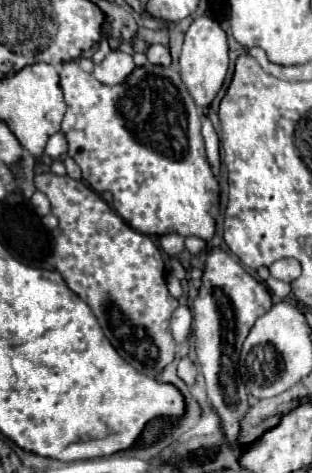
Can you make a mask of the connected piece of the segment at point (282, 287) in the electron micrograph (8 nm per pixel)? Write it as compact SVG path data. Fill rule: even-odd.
M269 277L267 281L265 281L265 285L269 287L269 291L273 293L273 295L277 295L279 299L285 299L287 295L289 295L289 285L287 283L283 283L283 281L277 281L277 279L273 279L273 277Z

